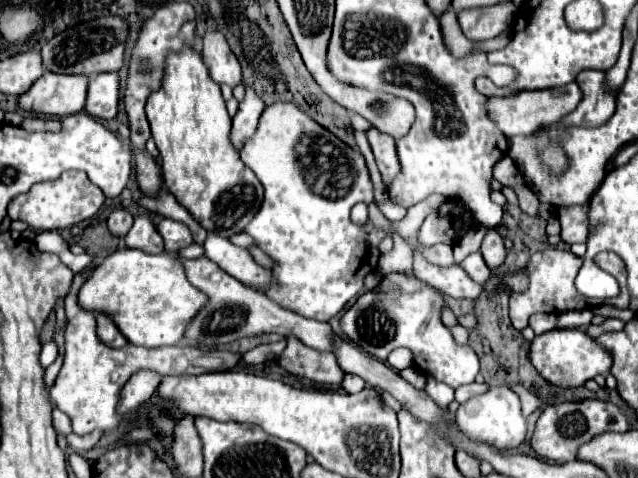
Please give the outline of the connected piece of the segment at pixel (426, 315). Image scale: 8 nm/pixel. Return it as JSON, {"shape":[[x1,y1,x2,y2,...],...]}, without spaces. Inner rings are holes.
{"shape":[[390,272,382,276,380,284,374,290,364,292,344,312,344,316,340,318,340,326,352,342,362,346,364,352,376,356,378,360,386,360,386,356,396,346,410,348,418,370,422,370,424,374,432,374,438,382,458,388,474,382,478,374,478,356,474,350,464,350,454,342,452,332,440,320,444,306,444,296,428,282,422,282,414,274,408,276]]}

